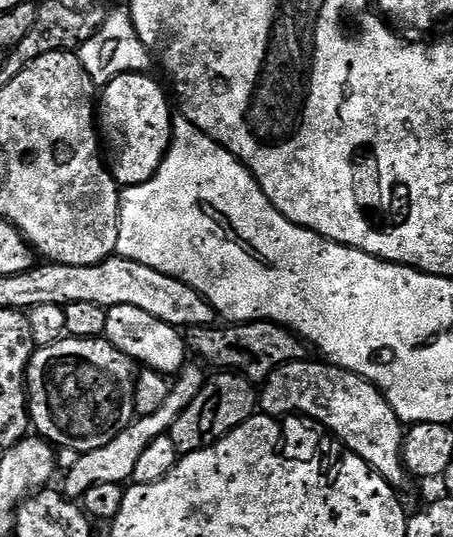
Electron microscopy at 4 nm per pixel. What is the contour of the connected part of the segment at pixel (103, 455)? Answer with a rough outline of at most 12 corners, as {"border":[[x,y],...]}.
{"border":[[188,362],[157,409],[132,419],[109,445],[82,452],[62,494],[126,484],[141,453],[170,432],[208,372]]}

